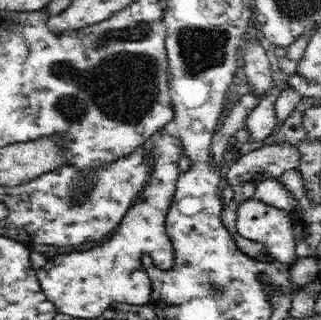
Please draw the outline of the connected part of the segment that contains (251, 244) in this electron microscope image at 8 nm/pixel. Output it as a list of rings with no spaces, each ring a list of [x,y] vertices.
[[[281,142],[281,144],[267,143],[267,145],[251,151],[250,153],[237,158],[234,164],[229,168],[225,182],[231,185],[234,190],[234,195],[230,202],[228,202],[221,213],[221,220],[223,226],[231,233],[233,240],[238,244],[241,252],[247,256],[261,261],[273,261],[273,257],[268,254],[267,249],[261,243],[243,239],[236,227],[237,209],[241,202],[252,198],[255,190],[255,184],[259,184],[261,180],[267,178],[279,178],[287,170],[297,169],[300,165],[300,156],[298,150],[291,146],[288,142]]]

